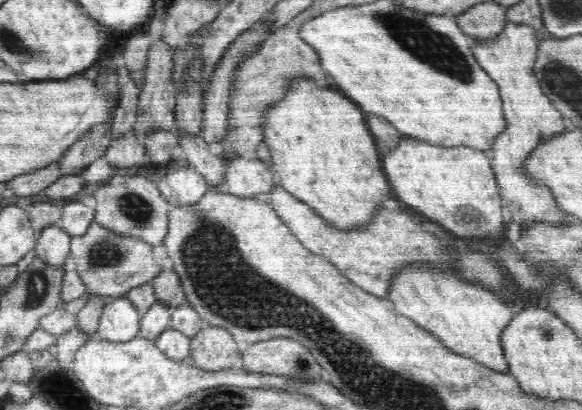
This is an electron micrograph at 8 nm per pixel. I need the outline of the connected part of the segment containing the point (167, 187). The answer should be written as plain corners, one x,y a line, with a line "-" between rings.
183,162
164,169
164,176
158,178
157,185
172,208
196,203
210,188
198,170

